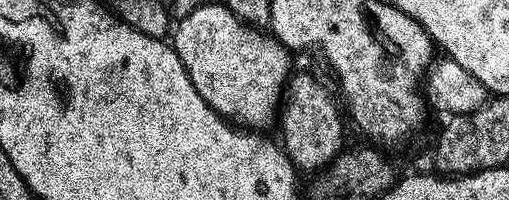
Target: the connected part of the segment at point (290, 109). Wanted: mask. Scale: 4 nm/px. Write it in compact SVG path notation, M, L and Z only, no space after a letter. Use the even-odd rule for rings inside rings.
M293 72L288 78L286 96L278 114L278 126L284 136L282 148L301 174L327 170L339 153L345 152L344 121L332 93L316 77ZM320 169L320 170L319 170Z

